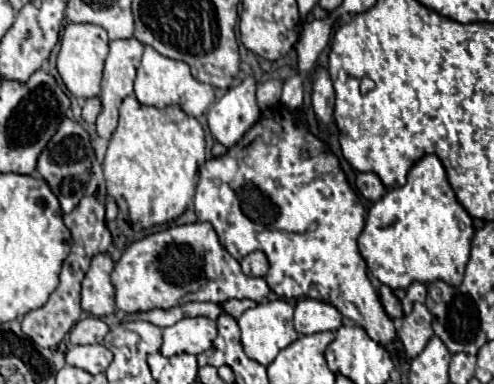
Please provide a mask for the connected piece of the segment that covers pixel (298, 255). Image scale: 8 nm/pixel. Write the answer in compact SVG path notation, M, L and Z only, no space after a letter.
M283 103L261 111L259 121L241 137L241 141L229 147L225 155L205 161L199 169L195 215L199 221L213 225L221 245L237 261L251 251L263 251L269 261L267 283L279 297L301 299L301 295L309 295L313 299L329 301L345 317L359 327L365 327L367 335L377 339L393 359L399 359L403 345L397 339L393 319L379 303L379 295L367 275L367 263L357 249L357 237L365 225L365 209L339 167L339 159L309 131L303 111L305 109L289 111Z

